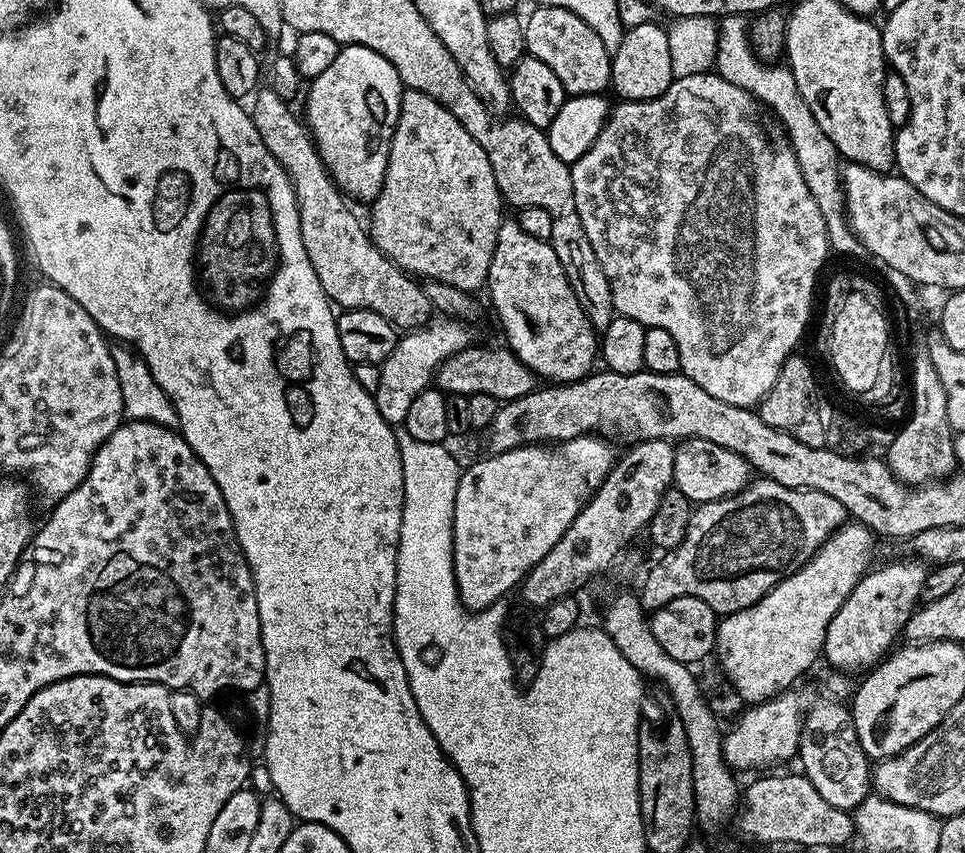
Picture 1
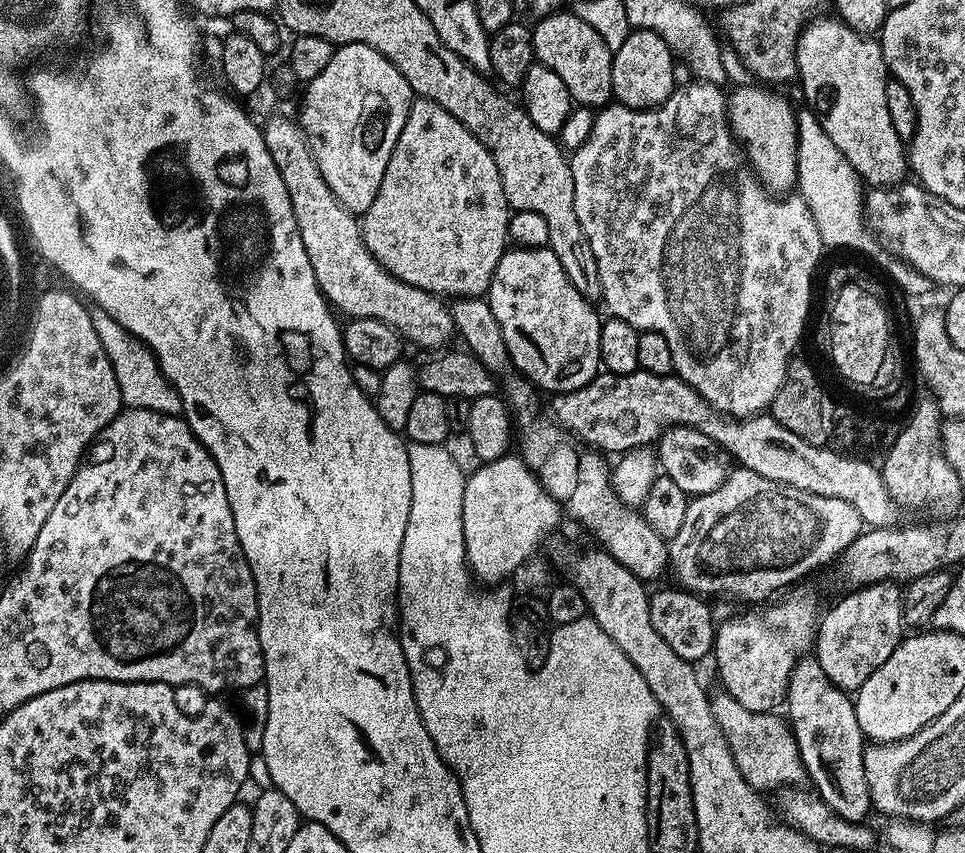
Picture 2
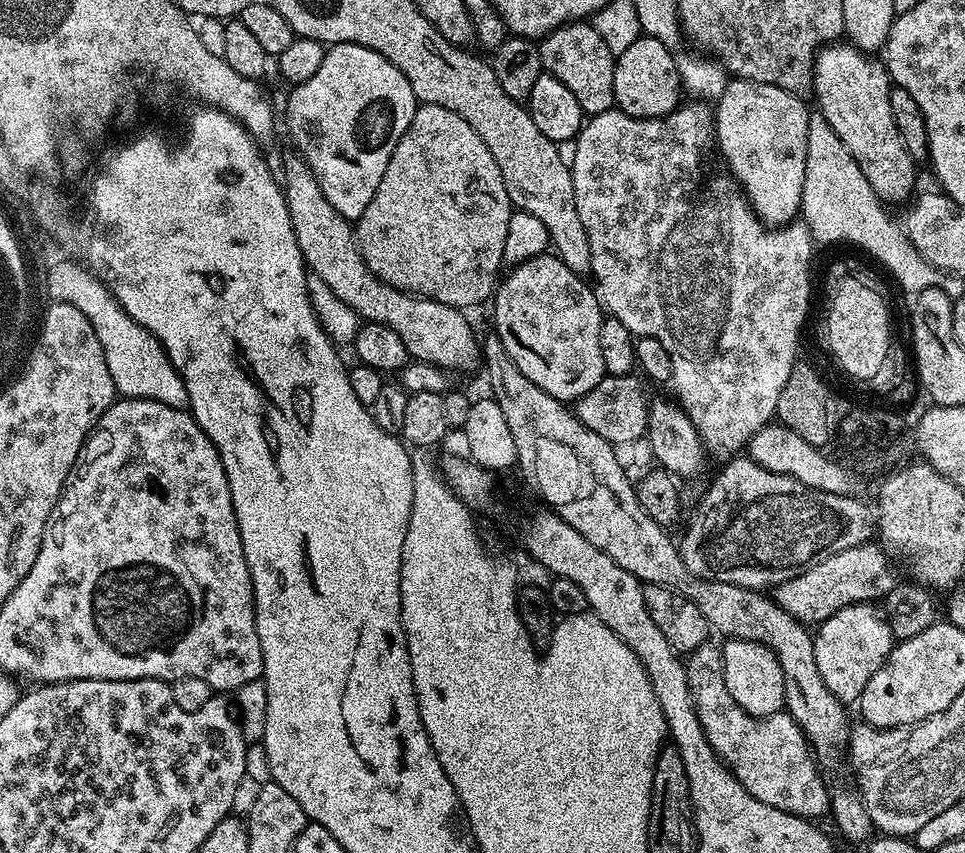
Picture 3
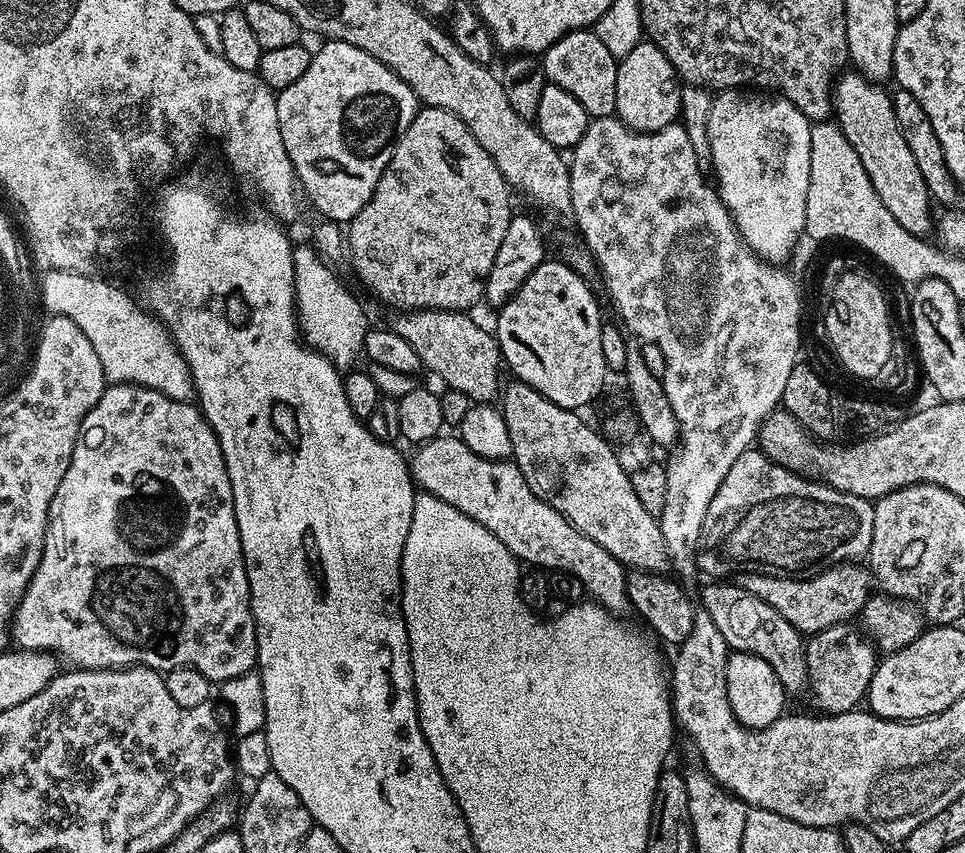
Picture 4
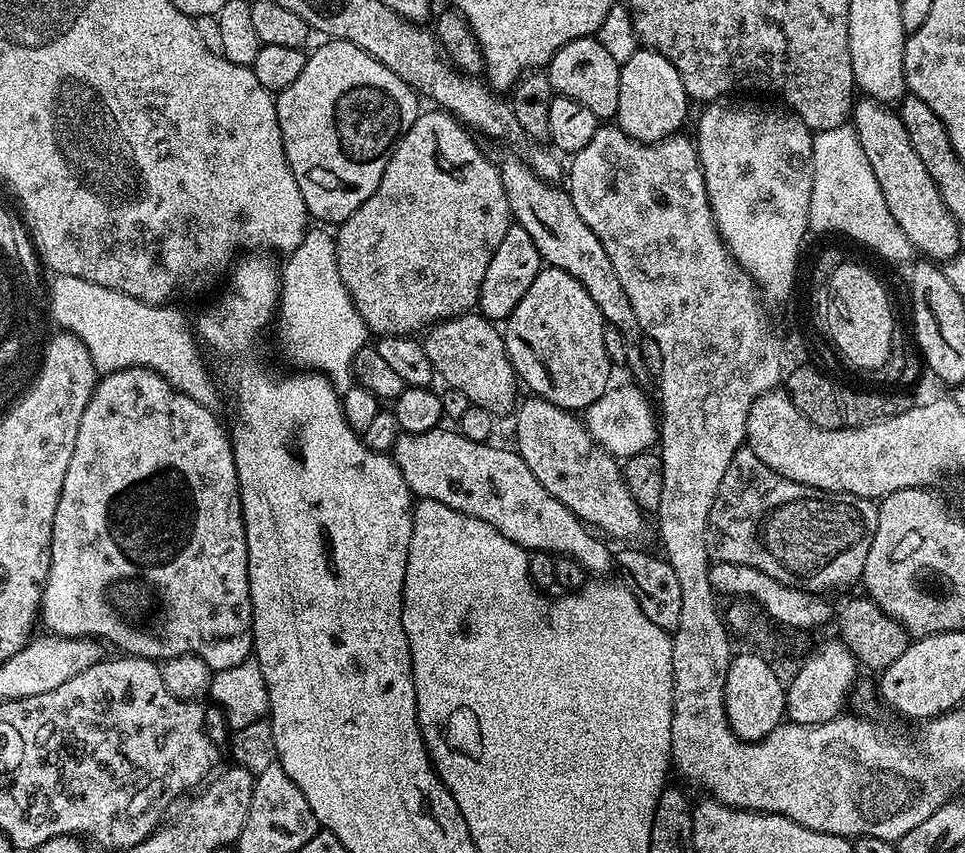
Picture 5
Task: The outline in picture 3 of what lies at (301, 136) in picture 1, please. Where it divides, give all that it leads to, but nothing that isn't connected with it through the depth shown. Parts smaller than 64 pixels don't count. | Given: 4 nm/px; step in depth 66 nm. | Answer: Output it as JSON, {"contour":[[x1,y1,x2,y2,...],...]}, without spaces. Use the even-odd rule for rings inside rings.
{"contour":[[291,154,284,160,284,180,282,176,282,187,284,197,286,198,288,209,290,210,290,222,294,226,296,241,300,247,300,253,305,257,305,263,312,269,313,275,320,279,348,306,356,311,356,315,361,321,374,324,384,324,406,346,409,357,413,361,421,364,433,364,445,370,457,368,460,372,468,372,476,363,482,360,482,344,479,339,472,340,472,324,467,320,465,313,458,308,451,308,437,300,425,300,423,296,410,296,407,292,399,292,397,288,392,288,384,284,376,277,366,266,366,262,360,256,360,249,356,247,356,237,354,235,353,225,322,194,314,174,308,169,308,163,305,162,299,154]]}

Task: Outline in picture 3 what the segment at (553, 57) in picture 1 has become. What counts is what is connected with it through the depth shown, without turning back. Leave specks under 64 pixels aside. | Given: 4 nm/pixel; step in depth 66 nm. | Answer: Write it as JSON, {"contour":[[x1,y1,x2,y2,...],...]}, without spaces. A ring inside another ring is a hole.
{"contour":[[573,22,556,29,543,37,539,45,540,59,544,62,544,72,558,78,562,86,570,89,570,94,578,98,578,106,589,116,597,116,609,112,615,105,614,98,614,66,616,57,602,42,602,34,588,22]]}

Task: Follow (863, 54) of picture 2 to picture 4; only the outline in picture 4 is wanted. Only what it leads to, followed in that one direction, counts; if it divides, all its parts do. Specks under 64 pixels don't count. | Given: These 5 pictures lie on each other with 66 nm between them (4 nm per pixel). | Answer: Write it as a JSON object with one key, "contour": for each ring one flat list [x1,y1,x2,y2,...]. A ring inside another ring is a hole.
{"contour":[[859,74,848,75,841,75,834,85,835,123,839,124,850,146,854,146,862,158,862,166,866,166,866,174,874,190,878,190,882,206,886,206,886,210,898,218,903,228,918,237,927,237,927,232,934,228,934,201,928,195,928,187,922,178,922,170,918,170,918,162,914,162,914,153,910,151,910,146,906,146,906,138,902,138,892,96,884,93,879,83,865,80]]}

